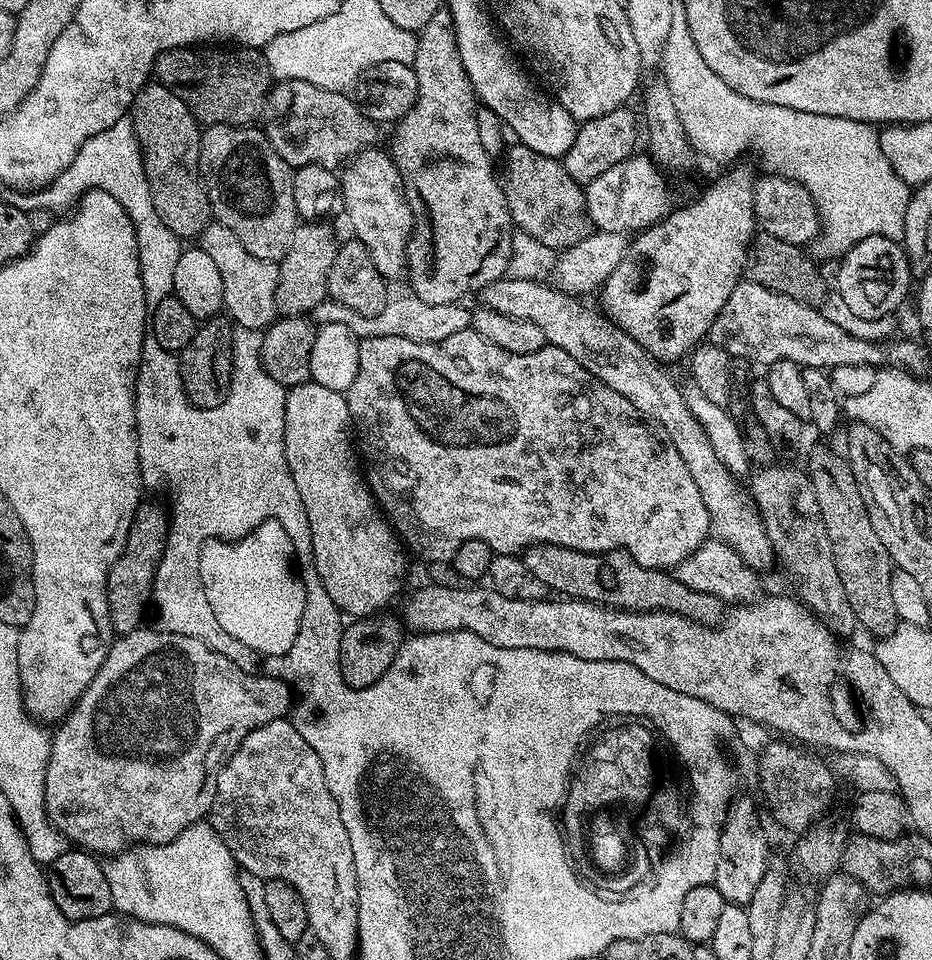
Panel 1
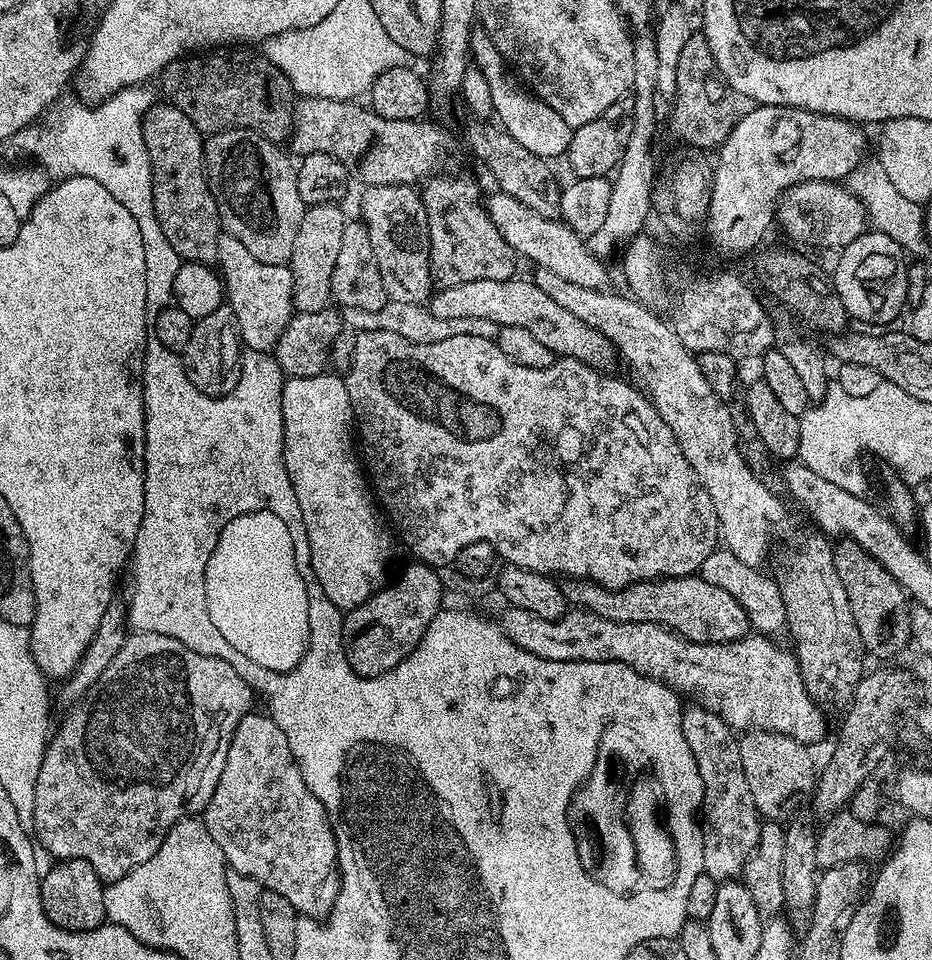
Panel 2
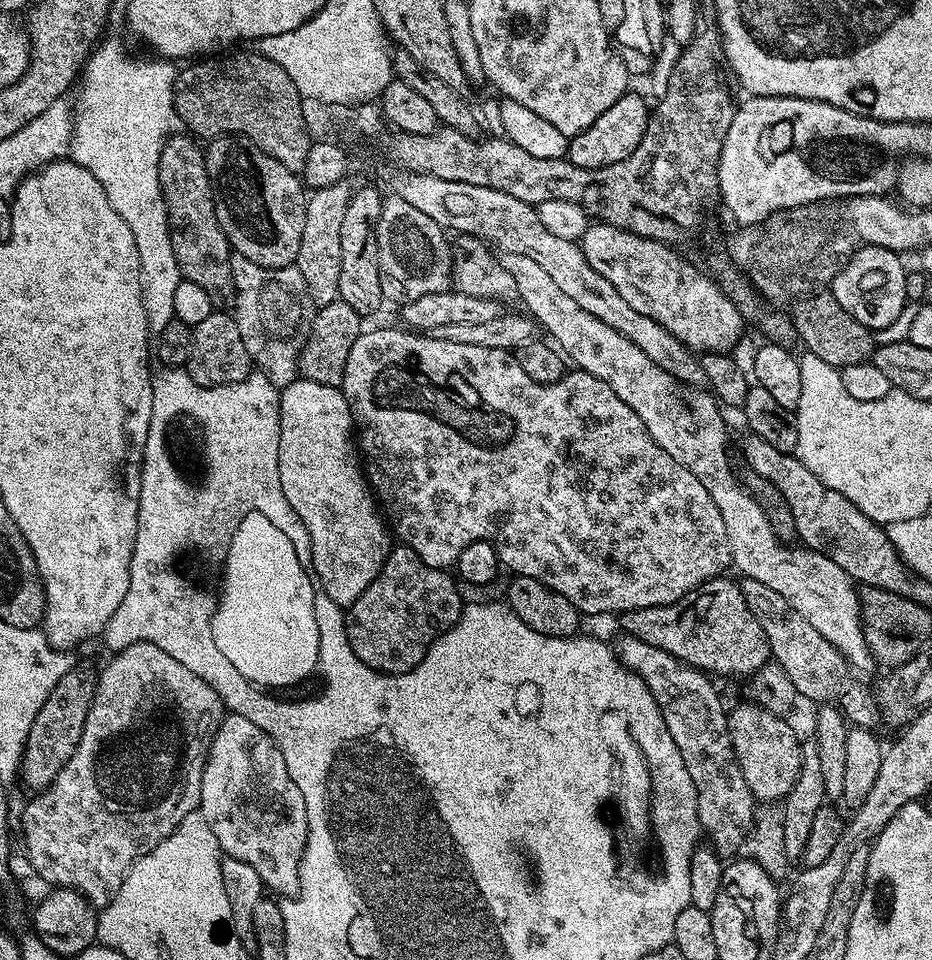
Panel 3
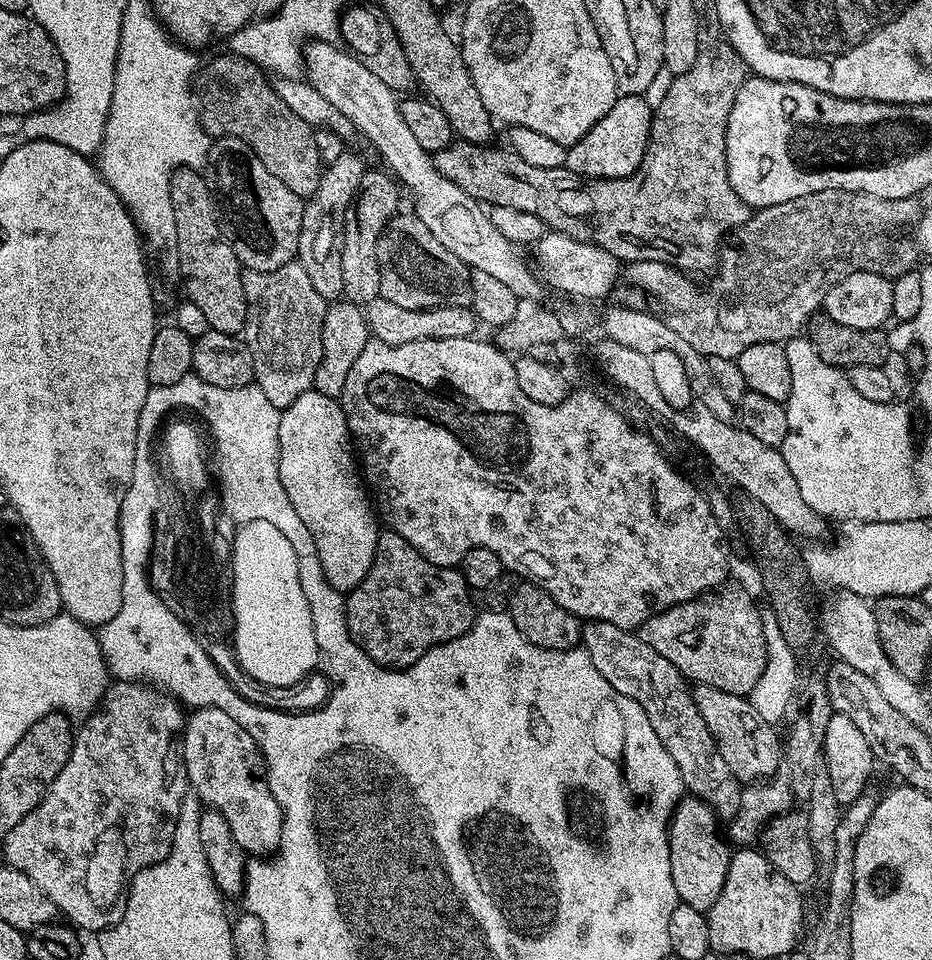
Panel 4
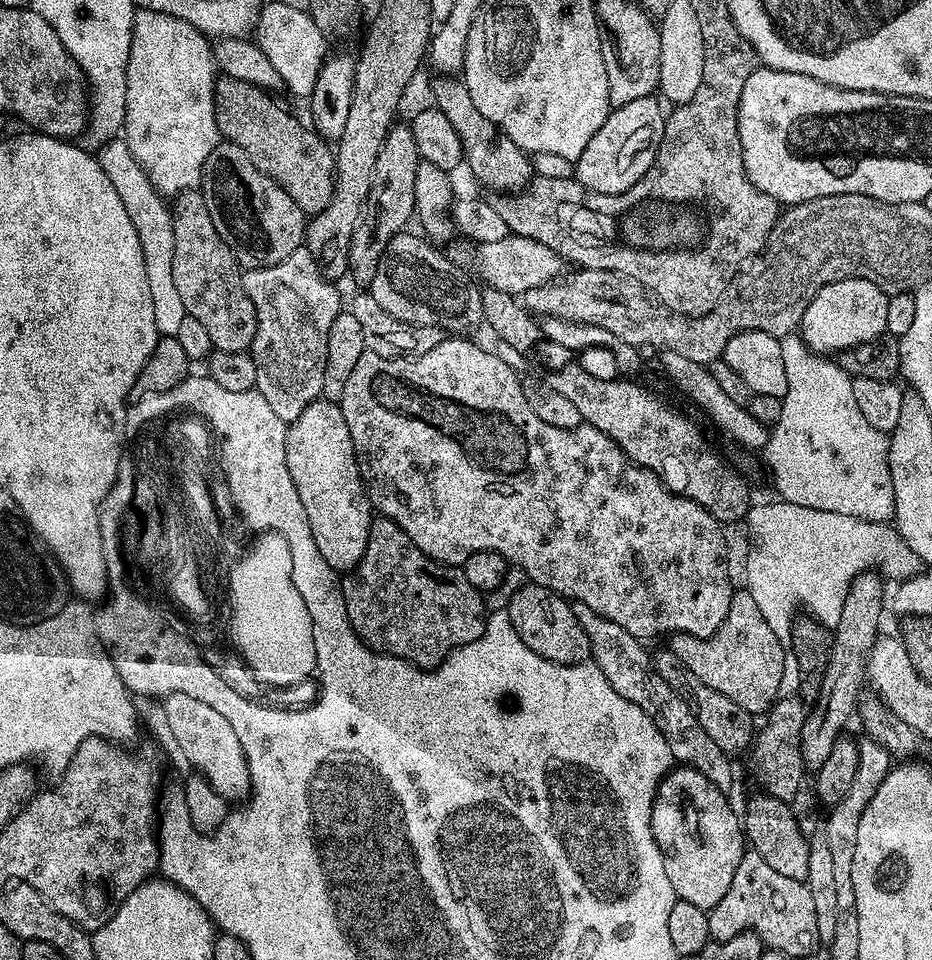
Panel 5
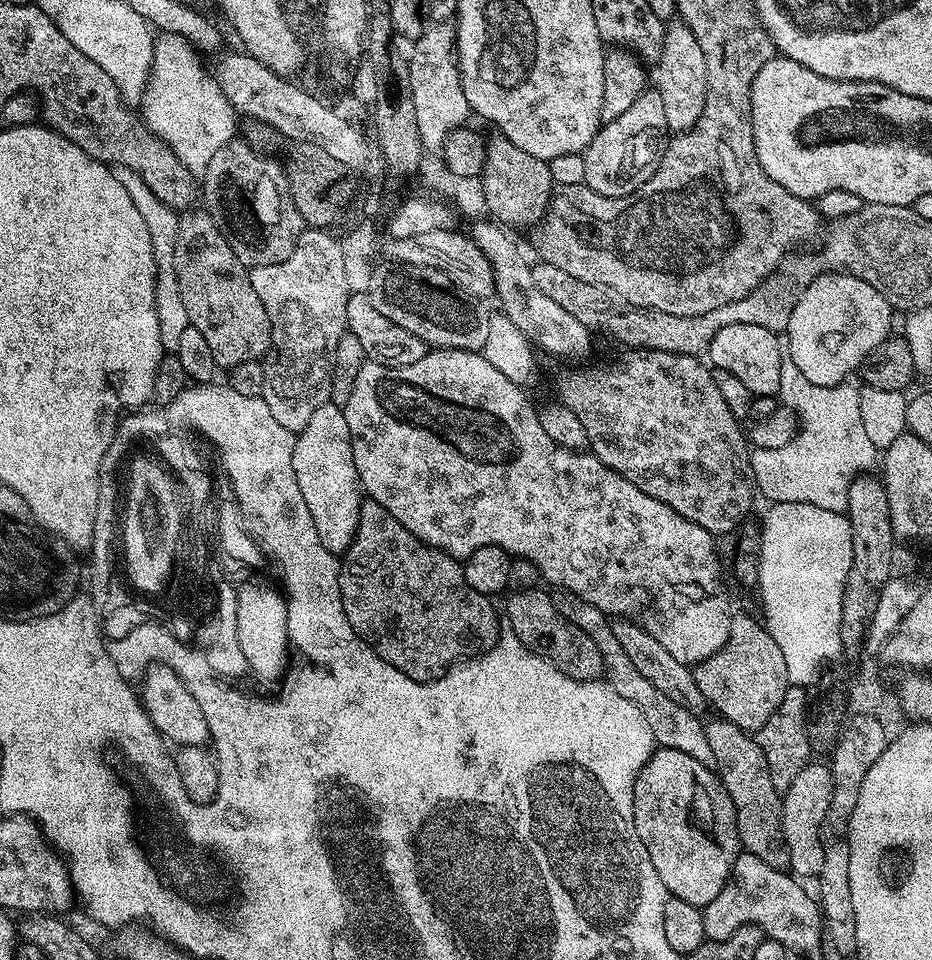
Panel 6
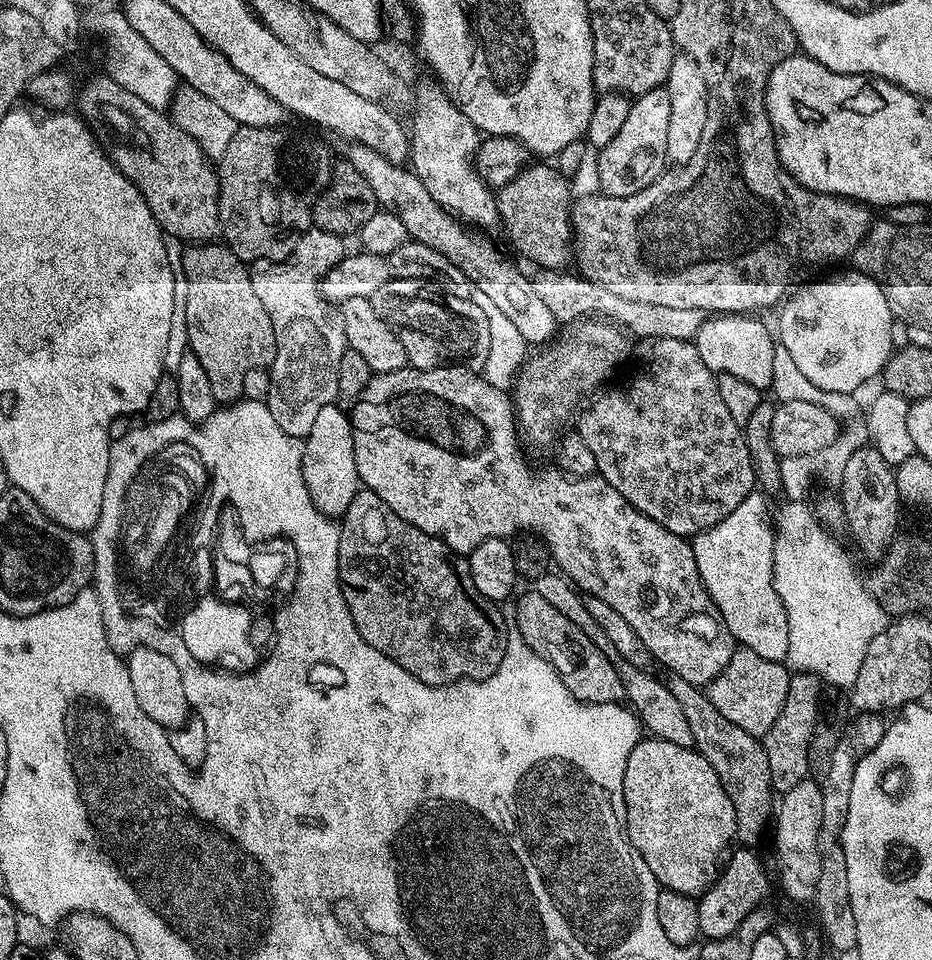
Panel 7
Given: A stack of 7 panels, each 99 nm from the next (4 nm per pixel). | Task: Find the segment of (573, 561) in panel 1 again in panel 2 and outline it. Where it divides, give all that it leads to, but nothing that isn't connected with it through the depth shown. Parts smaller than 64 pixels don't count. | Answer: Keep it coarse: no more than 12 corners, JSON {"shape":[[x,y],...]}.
{"shape":[[698,574],[610,589],[563,581],[569,605],[690,642],[749,635],[746,610]]}

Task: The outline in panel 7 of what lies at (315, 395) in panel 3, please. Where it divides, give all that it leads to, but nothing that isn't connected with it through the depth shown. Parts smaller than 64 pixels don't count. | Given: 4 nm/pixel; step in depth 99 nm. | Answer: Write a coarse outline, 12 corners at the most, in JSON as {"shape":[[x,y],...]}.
{"shape":[[322,406],[303,437],[302,478],[324,516],[362,487],[349,413]]}

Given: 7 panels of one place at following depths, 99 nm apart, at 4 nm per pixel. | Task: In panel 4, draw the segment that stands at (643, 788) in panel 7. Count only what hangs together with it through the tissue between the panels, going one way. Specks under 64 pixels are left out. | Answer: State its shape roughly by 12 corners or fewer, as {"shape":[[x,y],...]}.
{"shape":[[685,795],[668,826],[677,901],[708,913],[733,853],[715,808]]}

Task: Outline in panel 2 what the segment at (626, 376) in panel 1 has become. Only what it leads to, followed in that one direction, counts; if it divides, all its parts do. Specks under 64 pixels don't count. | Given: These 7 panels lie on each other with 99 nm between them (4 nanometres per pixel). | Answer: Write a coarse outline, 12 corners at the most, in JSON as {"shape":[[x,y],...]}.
{"shape":[[531,279],[433,291],[437,318],[530,330],[557,357],[608,370],[614,349]]}

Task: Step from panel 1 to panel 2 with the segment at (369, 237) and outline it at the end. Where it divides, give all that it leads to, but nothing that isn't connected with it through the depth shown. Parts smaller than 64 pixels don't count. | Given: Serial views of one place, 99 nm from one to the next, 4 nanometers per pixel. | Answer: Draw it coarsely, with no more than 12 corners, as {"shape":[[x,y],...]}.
{"shape":[[367,189],[359,215],[384,289],[424,304],[434,291],[421,193]]}

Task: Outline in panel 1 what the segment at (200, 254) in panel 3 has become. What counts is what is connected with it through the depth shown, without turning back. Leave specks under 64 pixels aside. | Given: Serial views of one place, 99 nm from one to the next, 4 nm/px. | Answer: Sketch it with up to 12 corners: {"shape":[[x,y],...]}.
{"shape":[[149,82],[132,129],[158,218],[199,237],[213,219],[201,125]]}

